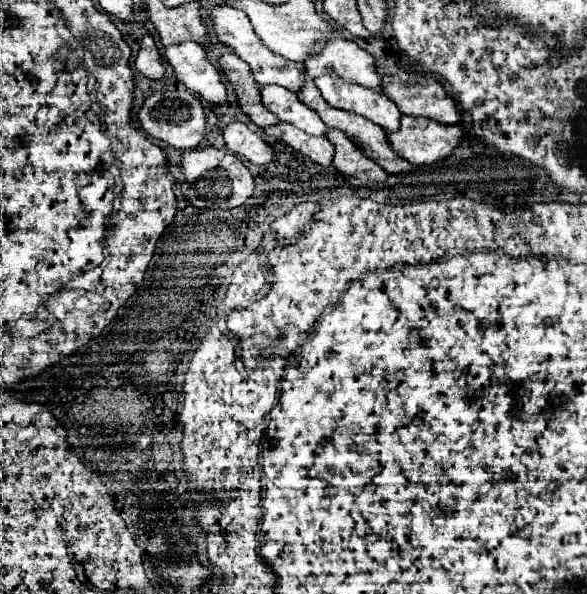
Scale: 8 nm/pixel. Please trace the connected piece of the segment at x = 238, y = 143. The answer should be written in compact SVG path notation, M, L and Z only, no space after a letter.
M231 123L223 131L227 149L247 159L253 165L269 165L275 159L275 151L245 123Z

